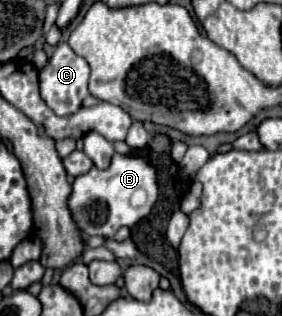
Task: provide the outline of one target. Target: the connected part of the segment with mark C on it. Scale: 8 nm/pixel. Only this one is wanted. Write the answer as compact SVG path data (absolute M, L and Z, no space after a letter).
M58 44L56 52L52 54L50 62L46 64L46 68L40 72L40 92L42 92L42 100L58 114L58 116L68 116L74 114L76 110L80 110L82 100L88 96L88 76L90 76L90 68L88 62L84 58L80 58L68 44Z

